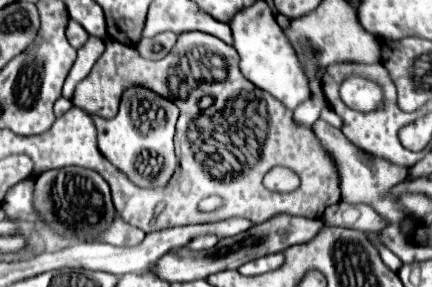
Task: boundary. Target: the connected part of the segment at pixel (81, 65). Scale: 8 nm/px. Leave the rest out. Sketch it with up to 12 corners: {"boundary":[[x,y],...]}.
{"boundary":[[92,36],[78,58],[64,82],[64,98],[72,98],[76,84],[92,70]]}

